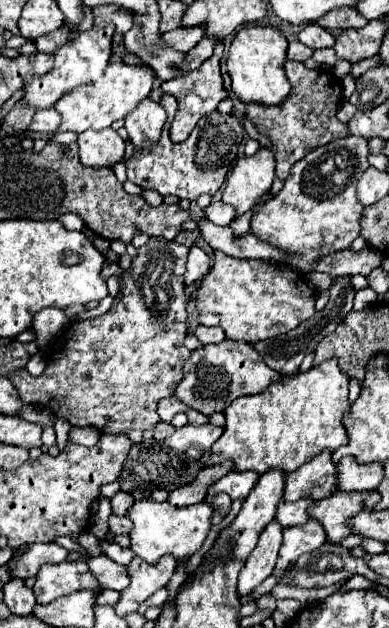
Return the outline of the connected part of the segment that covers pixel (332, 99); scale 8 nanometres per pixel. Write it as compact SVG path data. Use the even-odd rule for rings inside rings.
M287 60L285 76L291 82L291 92L279 106L263 106L263 104L245 104L245 114L253 122L253 126L267 136L273 146L275 162L277 162L277 178L285 180L289 170L297 160L309 154L317 146L325 146L337 138L347 136L347 124L337 120L337 110L343 102L343 86L341 80L329 70L311 70L301 62Z

